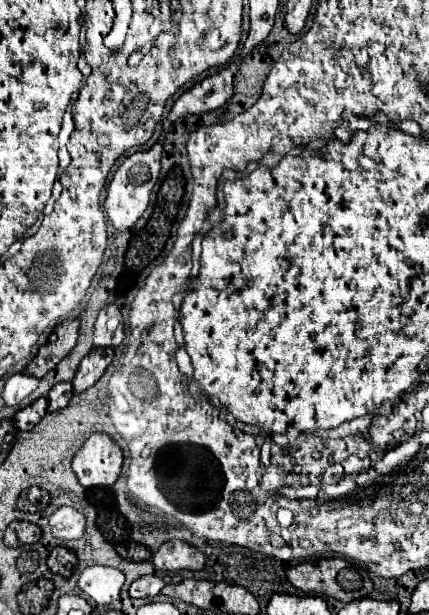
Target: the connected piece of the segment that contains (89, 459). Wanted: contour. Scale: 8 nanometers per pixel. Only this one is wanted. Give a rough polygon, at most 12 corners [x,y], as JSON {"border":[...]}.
{"border":[[92,433],[72,459],[82,487],[110,487],[122,451]]}

